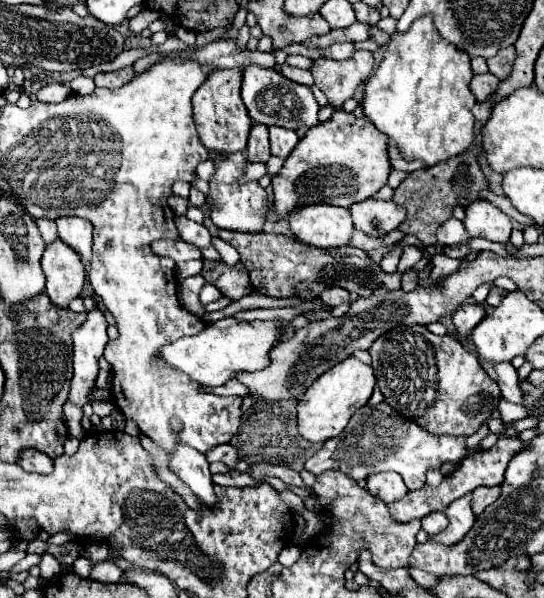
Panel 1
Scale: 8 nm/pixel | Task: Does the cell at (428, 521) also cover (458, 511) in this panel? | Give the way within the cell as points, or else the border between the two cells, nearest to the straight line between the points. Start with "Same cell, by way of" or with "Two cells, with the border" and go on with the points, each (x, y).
Two cells, with the border (430, 537), (440, 534), (441, 532), (444, 532), (449, 527), (450, 520), (449, 517), (445, 514), (445, 511)

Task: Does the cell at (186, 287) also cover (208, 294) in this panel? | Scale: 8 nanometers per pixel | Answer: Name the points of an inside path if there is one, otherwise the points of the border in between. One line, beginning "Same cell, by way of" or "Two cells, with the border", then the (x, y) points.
Two cells, with the border (203, 305), (199, 300), (199, 294), (202, 290), (203, 284), (205, 284), (206, 281)

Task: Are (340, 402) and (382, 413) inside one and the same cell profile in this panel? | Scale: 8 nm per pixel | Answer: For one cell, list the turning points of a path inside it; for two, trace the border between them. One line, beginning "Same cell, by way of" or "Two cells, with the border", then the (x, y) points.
Two cells, with the border (322, 443), (325, 443), (329, 438), (340, 436), (345, 426), (349, 423), (351, 416), (359, 408), (367, 405)

